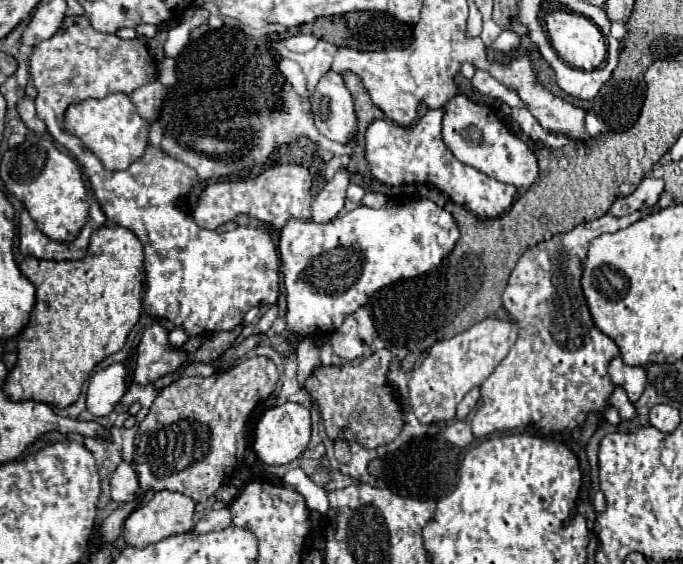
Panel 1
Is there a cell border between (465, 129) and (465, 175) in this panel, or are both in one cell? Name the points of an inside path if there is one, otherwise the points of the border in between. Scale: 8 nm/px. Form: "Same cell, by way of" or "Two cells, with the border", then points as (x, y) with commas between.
Two cells, with the border (443, 113), (442, 139), (445, 146), (459, 162), (472, 166), (479, 170), (479, 172), (483, 172), (483, 174), (493, 178)

